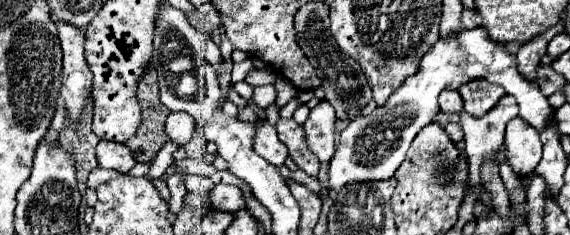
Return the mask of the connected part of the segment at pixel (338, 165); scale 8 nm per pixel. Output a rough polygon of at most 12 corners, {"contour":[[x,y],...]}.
{"contour":[[479,26],[439,40],[419,72],[339,136],[335,192],[389,180],[441,90],[487,78],[541,130],[551,106]]}

